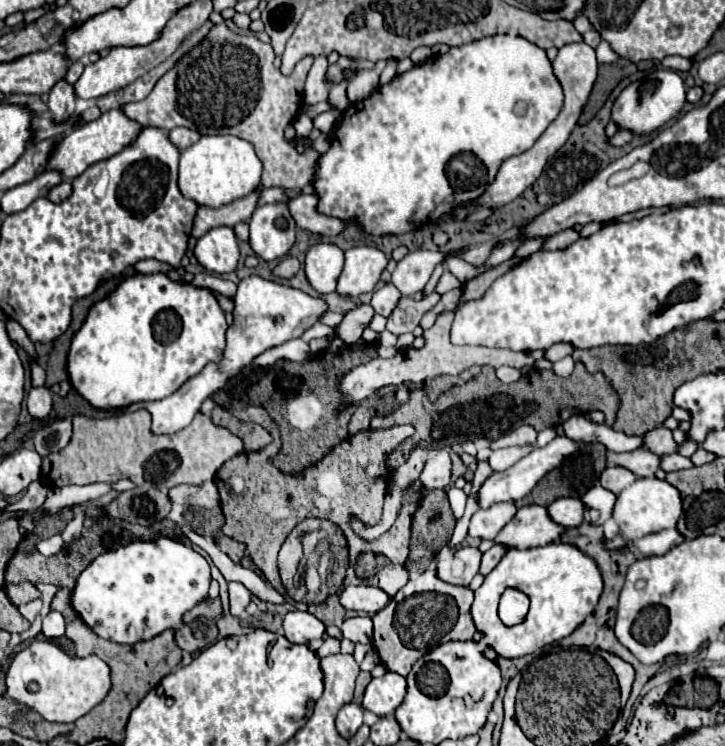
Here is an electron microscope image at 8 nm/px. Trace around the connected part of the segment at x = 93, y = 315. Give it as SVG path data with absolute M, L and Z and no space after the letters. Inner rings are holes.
M157 272L157 274L147 274L147 276L131 276L127 280L123 280L115 292L111 296L107 296L105 300L97 302L91 310L89 310L89 316L87 320L83 322L81 330L75 334L73 342L71 342L71 350L69 350L69 362L67 362L67 372L69 372L69 380L73 384L73 388L95 408L101 408L101 410L115 410L115 408L123 408L123 406L129 406L129 404L135 404L135 402L153 402L153 400L163 400L167 396L171 396L187 378L195 376L197 372L201 372L201 368L209 362L217 362L221 360L221 352L225 350L225 328L227 328L227 322L225 322L225 316L223 316L223 308L219 306L219 302L213 298L213 294L207 290L207 288L197 288L197 286L191 286L191 284L179 284L179 282L173 282L169 280L165 274Z

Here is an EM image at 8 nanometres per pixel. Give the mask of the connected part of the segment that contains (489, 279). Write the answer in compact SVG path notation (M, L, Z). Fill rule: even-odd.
M511 258L511 260L503 262L499 268L489 270L487 274L483 274L483 276L479 276L479 278L469 280L467 284L463 284L463 300L461 300L461 302L469 302L469 300L481 298L481 296L485 294L485 290L487 290L501 274L505 274L507 270L511 270L511 268L513 268L515 264L519 264L519 262L521 262L519 258Z

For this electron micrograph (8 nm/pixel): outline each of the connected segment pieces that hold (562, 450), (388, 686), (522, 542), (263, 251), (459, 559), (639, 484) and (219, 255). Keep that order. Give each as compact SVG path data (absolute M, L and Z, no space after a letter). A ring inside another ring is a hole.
M557 436L555 440L551 440L545 448L535 448L529 456L521 458L517 464L513 464L509 470L505 472L495 472L479 490L479 506L481 508L489 508L491 504L497 504L497 502L515 502L519 498L523 498L525 494L529 494L535 484L547 474L551 472L553 468L557 468L567 456L583 450L587 446L587 442L575 442L567 436Z
M387 672L381 678L373 678L367 684L363 696L363 708L377 716L391 716L407 694L407 682L397 672Z
M525 506L525 508L519 508L517 514L513 516L513 520L495 536L495 544L503 544L505 548L519 548L519 550L525 550L525 548L533 548L533 546L547 546L547 544L553 544L553 542L559 542L561 536L565 534L565 526L557 524L551 520L547 508L543 506Z
M289 200L259 206L253 212L249 226L249 244L253 252L267 262L287 256L287 252L295 244L297 228L295 220L289 214Z
M461 548L455 554L441 552L435 560L437 578L453 586L467 586L479 572L479 562L481 552L477 548Z
M641 478L641 480L635 480L635 484L625 488L625 492L617 496L613 518L621 530L621 536L633 542L647 534L655 534L665 528L675 528L681 512L683 512L681 496L677 488L673 488L669 482L659 478Z
M213 228L195 246L197 262L213 274L235 272L239 262L239 246L231 228Z

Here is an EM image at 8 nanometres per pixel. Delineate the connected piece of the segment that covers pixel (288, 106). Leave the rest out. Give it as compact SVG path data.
M261 20L251 22L251 32L253 34L237 34L227 24L213 24L209 34L191 52L187 52L171 70L167 70L159 78L159 82L155 84L155 88L151 90L151 94L145 100L125 106L125 114L131 120L137 120L145 126L159 128L163 132L169 132L175 126L183 126L183 128L189 128L189 130L197 130L203 136L209 136L209 134L239 136L239 138L253 144L259 160L263 162L263 178L261 178L263 188L279 186L279 188L301 190L301 188L313 184L321 154L317 150L309 150L309 152L299 154L285 140L283 130L285 130L287 124L295 122L295 118L299 116L299 110L303 106L305 76L307 76L307 72L313 64L313 56L305 56L293 68L293 72L289 76L283 76L281 70L273 66L275 56L273 56L271 44L265 44L255 36L255 32L261 32L261 30L263 30Z

